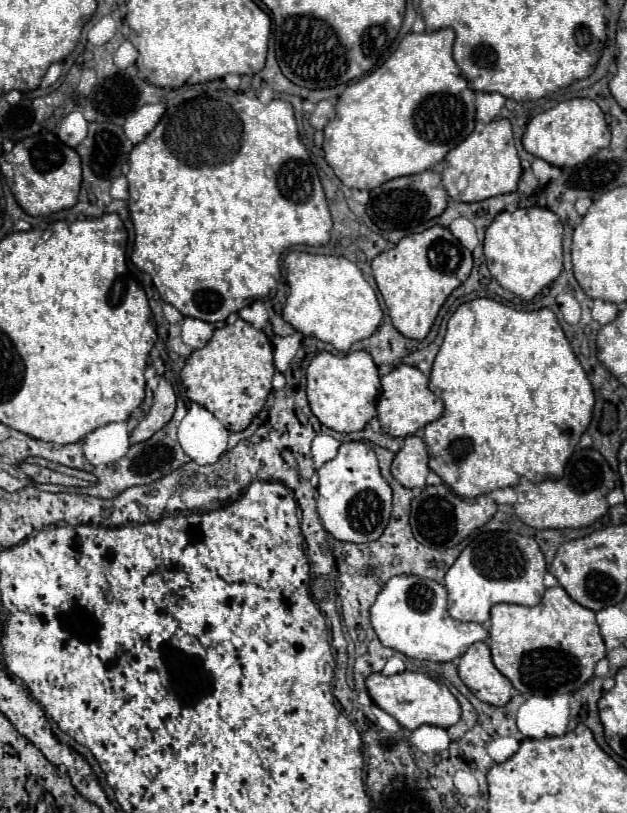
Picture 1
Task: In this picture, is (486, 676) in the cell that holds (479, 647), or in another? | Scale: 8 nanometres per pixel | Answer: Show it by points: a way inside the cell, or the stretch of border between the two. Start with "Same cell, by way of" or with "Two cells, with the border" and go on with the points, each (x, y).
Same cell, by way of (482, 662)

